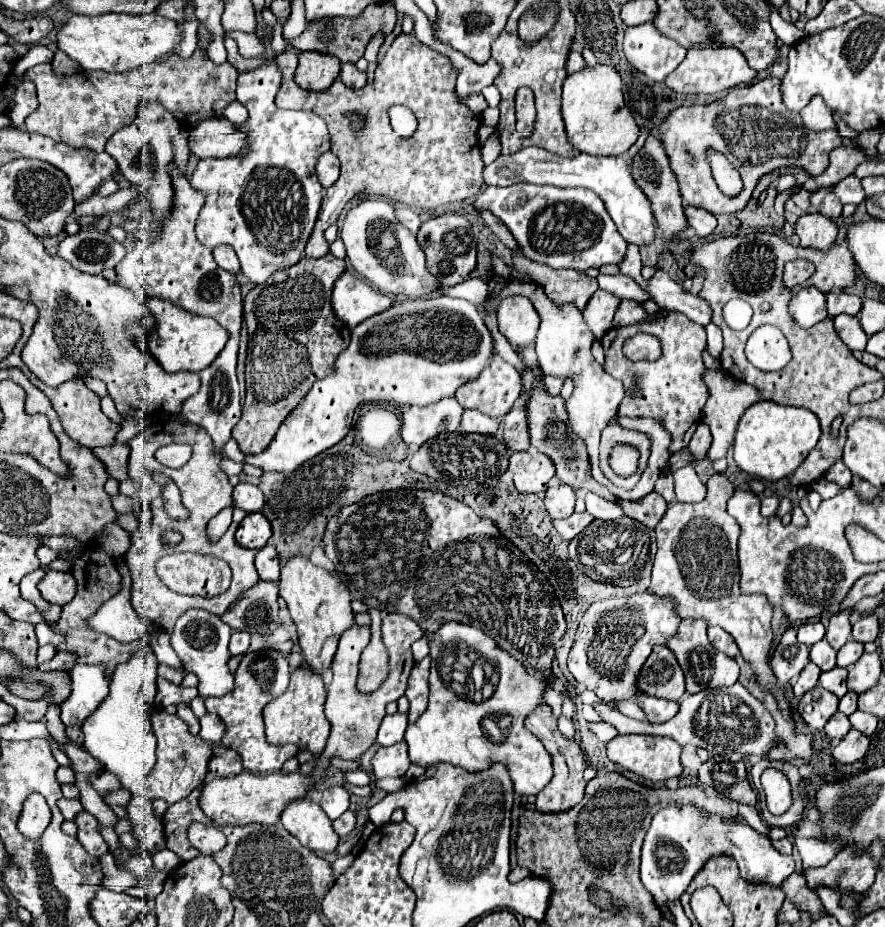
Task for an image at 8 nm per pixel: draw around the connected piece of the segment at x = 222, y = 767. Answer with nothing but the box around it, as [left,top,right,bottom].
[209,744,243,776]

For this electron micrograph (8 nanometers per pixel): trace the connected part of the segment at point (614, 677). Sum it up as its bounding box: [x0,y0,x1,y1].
[567,592,681,702]

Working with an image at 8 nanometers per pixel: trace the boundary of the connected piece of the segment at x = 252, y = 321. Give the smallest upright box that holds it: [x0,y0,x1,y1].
[233,254,349,454]

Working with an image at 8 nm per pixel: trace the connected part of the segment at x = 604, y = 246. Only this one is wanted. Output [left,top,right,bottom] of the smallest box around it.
[473,184,627,270]

